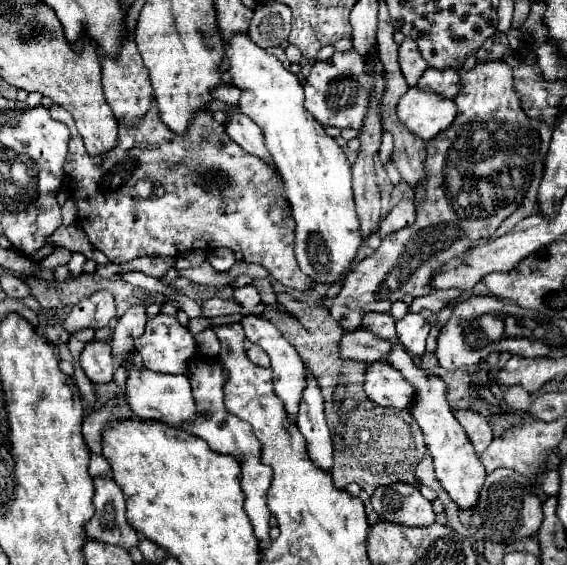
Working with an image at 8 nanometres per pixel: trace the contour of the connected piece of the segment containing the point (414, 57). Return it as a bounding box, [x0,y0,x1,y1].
[399,38,427,86]

